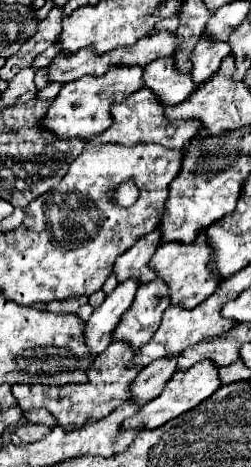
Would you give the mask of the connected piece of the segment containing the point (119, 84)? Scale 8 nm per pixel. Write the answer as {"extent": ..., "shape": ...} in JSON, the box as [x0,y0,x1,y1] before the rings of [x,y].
{"extent":[41,65,143,139],"shape":[[[131,65],[131,67],[113,67],[109,73],[101,77],[81,77],[77,81],[65,83],[59,91],[59,95],[51,101],[45,117],[41,119],[41,129],[51,129],[57,139],[87,139],[93,135],[101,135],[109,125],[113,123],[109,115],[109,107],[115,101],[123,101],[131,93],[143,87],[143,67]]]}

